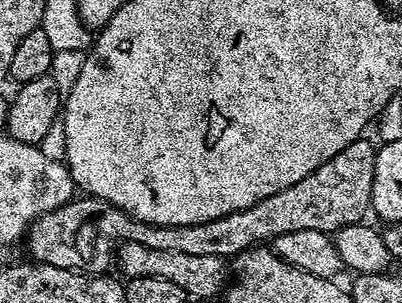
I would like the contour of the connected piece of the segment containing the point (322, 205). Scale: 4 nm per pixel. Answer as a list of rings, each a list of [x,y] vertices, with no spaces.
[[[362,136],[347,144],[343,152],[303,176],[299,184],[291,184],[291,188],[283,188],[283,192],[275,192],[275,196],[267,196],[267,200],[259,200],[259,204],[251,204],[251,208],[231,212],[219,220],[191,226],[148,226],[101,198],[77,196],[57,210],[34,219],[23,242],[29,245],[28,257],[34,262],[101,276],[108,271],[105,270],[108,266],[114,265],[116,252],[125,242],[183,252],[186,256],[219,256],[229,260],[258,244],[272,243],[287,232],[303,232],[303,228],[315,228],[315,232],[332,235],[344,226],[358,225],[364,219],[361,217],[370,213],[378,147],[367,139]]]

